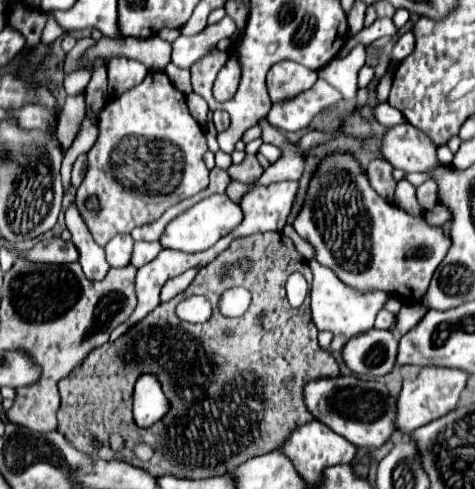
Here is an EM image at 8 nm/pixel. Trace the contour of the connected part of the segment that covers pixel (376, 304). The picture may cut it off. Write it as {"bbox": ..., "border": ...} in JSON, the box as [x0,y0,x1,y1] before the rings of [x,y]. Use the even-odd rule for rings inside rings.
{"bbox":[309,259,391,353],"border":[[[315,259],[309,261],[309,269],[313,275],[312,290],[310,295],[311,315],[313,323],[317,325],[319,331],[331,331],[333,341],[331,341],[331,351],[339,353],[339,349],[355,335],[365,333],[367,329],[373,327],[375,315],[379,309],[391,299],[391,293],[385,291],[369,291],[369,293],[357,293],[349,285],[341,283],[341,279],[327,267],[319,265]]]}

